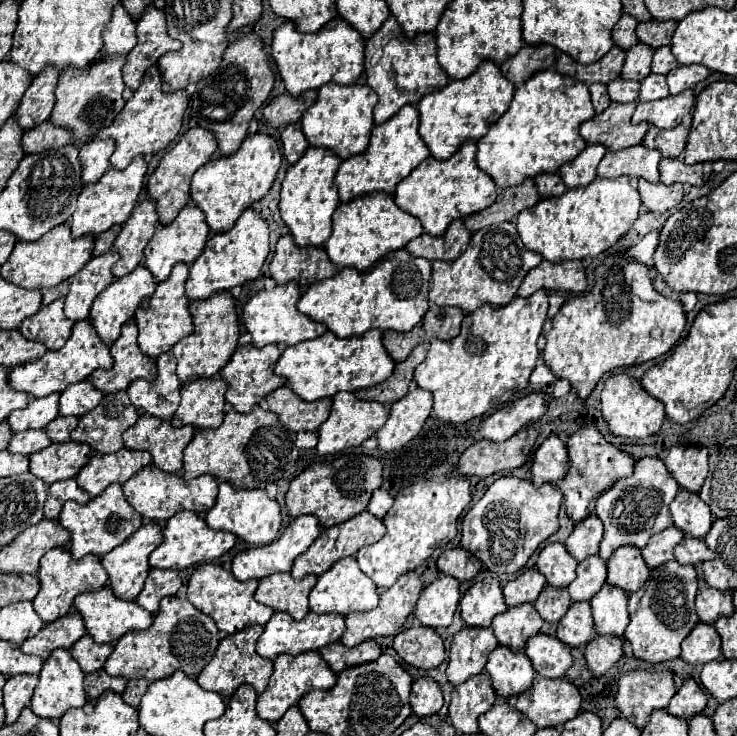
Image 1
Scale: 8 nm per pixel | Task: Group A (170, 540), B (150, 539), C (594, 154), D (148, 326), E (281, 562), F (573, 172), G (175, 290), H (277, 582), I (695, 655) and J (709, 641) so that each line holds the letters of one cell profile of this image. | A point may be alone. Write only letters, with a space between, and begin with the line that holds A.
A
B
C F
D G
E
H
I J

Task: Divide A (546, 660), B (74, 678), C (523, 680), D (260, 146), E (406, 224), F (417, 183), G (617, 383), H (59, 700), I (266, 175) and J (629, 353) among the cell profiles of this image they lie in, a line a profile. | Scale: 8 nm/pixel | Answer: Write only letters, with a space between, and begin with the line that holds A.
A
B H
C
D I
E
F
G
J

